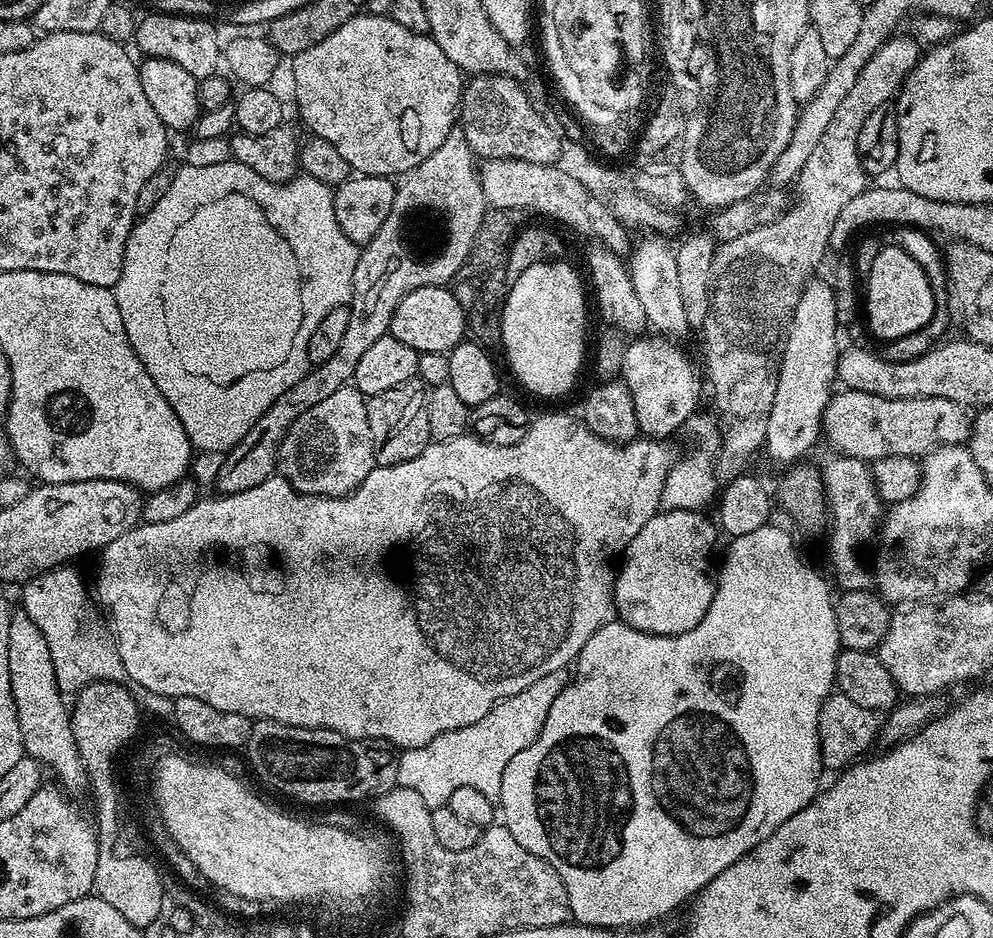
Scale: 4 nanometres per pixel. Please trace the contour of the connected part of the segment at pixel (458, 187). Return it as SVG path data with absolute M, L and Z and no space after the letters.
M453 130L430 154L430 158L422 161L418 167L407 173L408 181L399 185L396 193L396 201L382 230L371 240L369 244L363 245L362 251L356 257L356 269L352 279L352 294L350 297L350 326L346 326L346 335L342 338L338 350L330 358L326 358L311 370L305 371L304 376L286 394L279 396L269 406L267 412L263 412L254 422L254 426L241 438L240 443L228 449L223 457L224 465L220 468L220 492L226 496L233 496L242 490L250 490L262 482L266 482L277 471L276 459L282 438L288 432L292 422L305 412L310 406L322 402L334 390L345 387L355 377L358 370L358 362L362 354L378 342L378 338L389 335L394 310L410 294L419 288L434 288L449 283L448 279L459 270L465 263L469 263L472 254L472 243L478 234L478 226L484 220L486 201L484 190L480 181L480 169L478 167L477 153L472 151L468 137L463 131Z

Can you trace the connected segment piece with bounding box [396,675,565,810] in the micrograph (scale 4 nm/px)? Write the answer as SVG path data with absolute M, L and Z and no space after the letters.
M539 676L526 686L526 690L493 706L485 716L478 718L478 722L438 734L438 738L421 748L403 749L396 760L399 787L414 790L429 810L447 805L450 794L454 794L458 786L474 786L474 790L486 794L486 798L499 801L502 774L506 766L510 766L510 758L522 754L522 750L536 741L554 698L558 698L565 685L565 681L556 676Z

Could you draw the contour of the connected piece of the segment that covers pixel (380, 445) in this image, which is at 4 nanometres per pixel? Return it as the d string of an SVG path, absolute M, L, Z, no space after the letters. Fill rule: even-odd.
M413 378L390 390L382 390L382 394L367 397L366 422L370 422L370 438L377 465L401 464L407 460L418 458L422 454L422 450L428 448L432 440L430 418L428 417L428 393L429 389L426 385L419 378Z

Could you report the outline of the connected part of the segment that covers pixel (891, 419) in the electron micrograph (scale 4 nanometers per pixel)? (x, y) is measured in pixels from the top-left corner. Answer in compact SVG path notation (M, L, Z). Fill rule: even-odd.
M840 390L824 407L822 436L837 448L837 453L858 456L865 462L883 456L920 458L942 444L964 444L969 439L970 416L964 412L967 411L953 400L937 396L887 400L865 392Z

